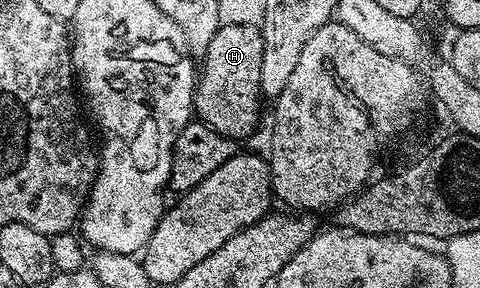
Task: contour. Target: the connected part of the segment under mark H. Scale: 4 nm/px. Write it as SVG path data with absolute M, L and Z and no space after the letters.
M225 23L213 33L213 41L209 41L209 49L201 57L193 111L198 122L212 127L226 139L242 141L246 135L254 133L259 123L262 48L263 33L258 26Z

